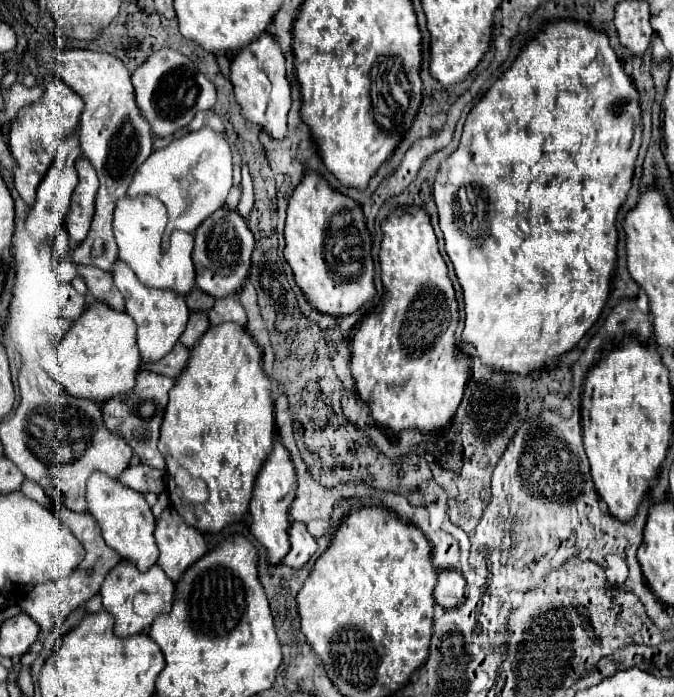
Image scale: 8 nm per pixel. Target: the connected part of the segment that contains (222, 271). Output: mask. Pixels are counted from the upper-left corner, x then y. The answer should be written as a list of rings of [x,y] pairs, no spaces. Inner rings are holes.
[[[222,205],[194,231],[194,239],[196,245],[192,251],[192,261],[196,269],[196,285],[214,299],[236,295],[248,277],[250,255],[254,249],[254,237],[246,219],[236,209]]]

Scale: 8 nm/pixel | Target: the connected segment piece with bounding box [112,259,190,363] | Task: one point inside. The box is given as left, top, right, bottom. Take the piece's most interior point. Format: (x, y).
(160, 316)

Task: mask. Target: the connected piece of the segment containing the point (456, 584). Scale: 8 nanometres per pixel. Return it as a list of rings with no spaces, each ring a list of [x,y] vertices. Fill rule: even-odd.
[[[440,571],[438,583],[434,587],[434,599],[440,607],[452,609],[458,607],[464,597],[464,577],[458,571]]]

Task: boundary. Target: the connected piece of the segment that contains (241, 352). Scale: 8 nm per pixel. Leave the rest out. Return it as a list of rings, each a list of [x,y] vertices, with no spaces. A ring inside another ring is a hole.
[[[222,323],[208,327],[206,333],[190,349],[186,369],[176,377],[174,389],[170,389],[170,401],[160,425],[158,449],[166,459],[166,487],[172,507],[182,515],[182,519],[200,531],[220,531],[224,525],[240,519],[248,511],[252,497],[252,487],[256,475],[272,451],[272,437],[276,433],[274,423],[274,401],[270,379],[262,371],[262,351],[250,337],[246,327],[238,323]],[[178,473],[190,473],[194,479],[202,479],[208,487],[208,499],[204,503],[192,503],[184,499],[182,489],[176,483]]]

